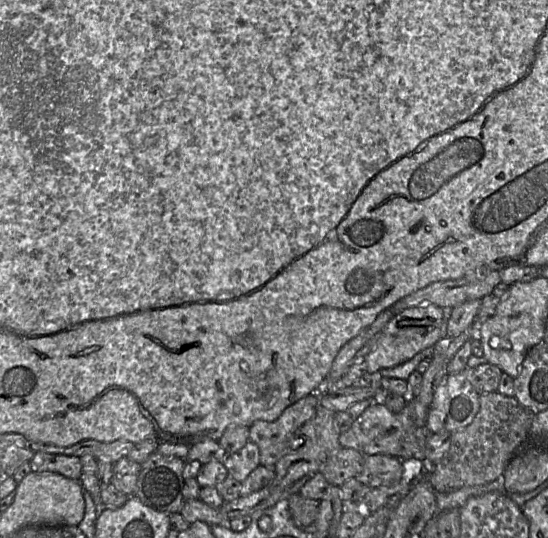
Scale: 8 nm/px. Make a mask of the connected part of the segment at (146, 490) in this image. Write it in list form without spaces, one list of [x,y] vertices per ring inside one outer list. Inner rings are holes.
[[[155,451],[141,464],[135,495],[145,505],[155,510],[169,515],[179,513],[184,503],[182,491],[185,480],[183,477],[185,462],[185,459],[165,456]]]

